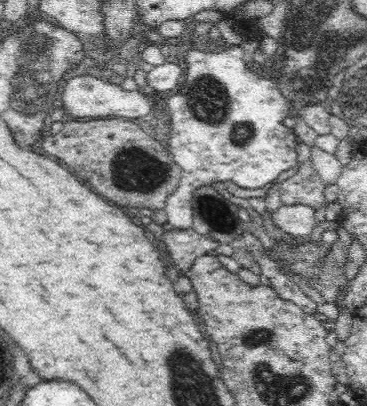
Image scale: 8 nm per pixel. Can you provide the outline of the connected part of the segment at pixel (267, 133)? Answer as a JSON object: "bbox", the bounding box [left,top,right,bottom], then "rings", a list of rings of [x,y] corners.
{"bbox":[162,44,299,228],"rings":[[[227,44],[226,49],[187,51],[183,85],[167,97],[171,133],[168,141],[162,141],[169,145],[169,156],[180,169],[179,183],[171,195],[167,195],[164,207],[168,222],[174,228],[192,228],[194,219],[190,199],[199,187],[211,186],[217,181],[233,181],[245,189],[267,189],[267,185],[275,182],[281,173],[299,162],[293,148],[299,138],[295,130],[283,125],[292,105],[276,83],[251,73],[242,55],[242,46],[234,44]]]}

